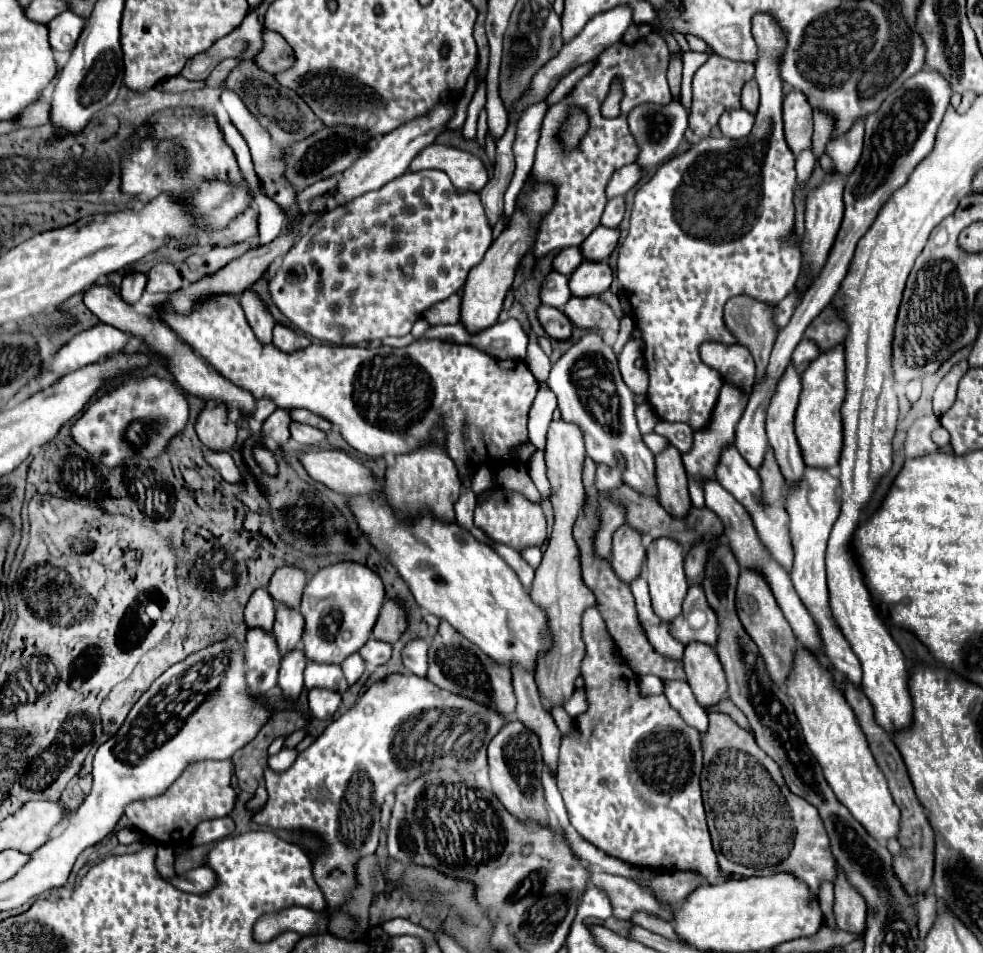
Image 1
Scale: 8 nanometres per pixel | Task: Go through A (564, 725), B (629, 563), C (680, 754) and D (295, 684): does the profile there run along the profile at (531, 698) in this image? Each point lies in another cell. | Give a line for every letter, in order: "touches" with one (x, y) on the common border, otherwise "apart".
A: touches (556, 724)
B: apart
C: touches (558, 754)
D: apart

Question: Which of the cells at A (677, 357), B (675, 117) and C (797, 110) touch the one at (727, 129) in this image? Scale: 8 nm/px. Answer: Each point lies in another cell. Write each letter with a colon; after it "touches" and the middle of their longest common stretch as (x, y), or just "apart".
A: touches (740, 138)
B: apart
C: apart

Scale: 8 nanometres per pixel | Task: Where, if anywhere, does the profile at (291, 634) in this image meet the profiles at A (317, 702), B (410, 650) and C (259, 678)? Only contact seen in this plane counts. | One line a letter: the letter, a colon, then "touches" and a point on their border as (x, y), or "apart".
A: apart
B: apart
C: touches (277, 644)

